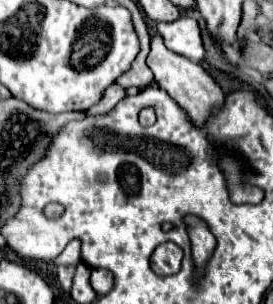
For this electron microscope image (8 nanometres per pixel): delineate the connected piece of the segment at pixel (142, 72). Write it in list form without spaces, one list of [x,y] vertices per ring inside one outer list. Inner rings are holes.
[[[140,50],[140,54],[136,56],[132,68],[118,78],[118,84],[122,84],[124,88],[130,88],[130,86],[146,88],[146,86],[154,84],[154,76],[152,76],[152,70],[146,64],[146,56],[148,56],[148,52]]]

